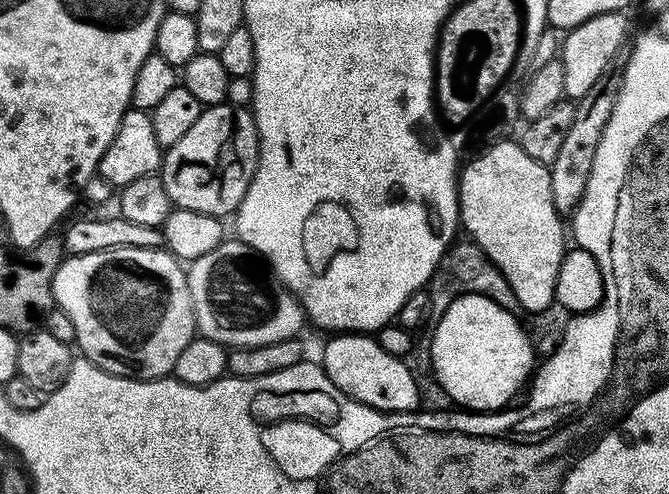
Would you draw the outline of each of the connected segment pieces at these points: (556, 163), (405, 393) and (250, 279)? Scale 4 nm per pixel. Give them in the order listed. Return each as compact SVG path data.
M623 55L615 56L610 58L606 70L602 70L602 78L598 78L596 88L599 91L604 91L605 96L598 97L597 89L592 88L581 100L575 101L576 117L574 118L574 123L570 125L570 130L566 134L566 138L563 139L562 146L558 149L558 154L548 168L552 201L556 211L561 214L575 212L576 207L580 204L581 197L584 196L586 182L590 178L590 170L594 162L596 147L606 130L608 119L616 105L616 95L620 93L620 78L624 71L625 63L626 60Z
M346 332L331 338L324 348L322 367L330 382L351 400L377 408L379 412L415 412L421 407L421 385L401 357L387 353L378 340L368 334Z
M225 238L210 254L202 254L202 258L187 265L188 289L199 335L229 350L266 346L297 335L296 331L306 322L300 301L287 288L277 287L271 279L260 276L259 263L248 245L238 238Z

